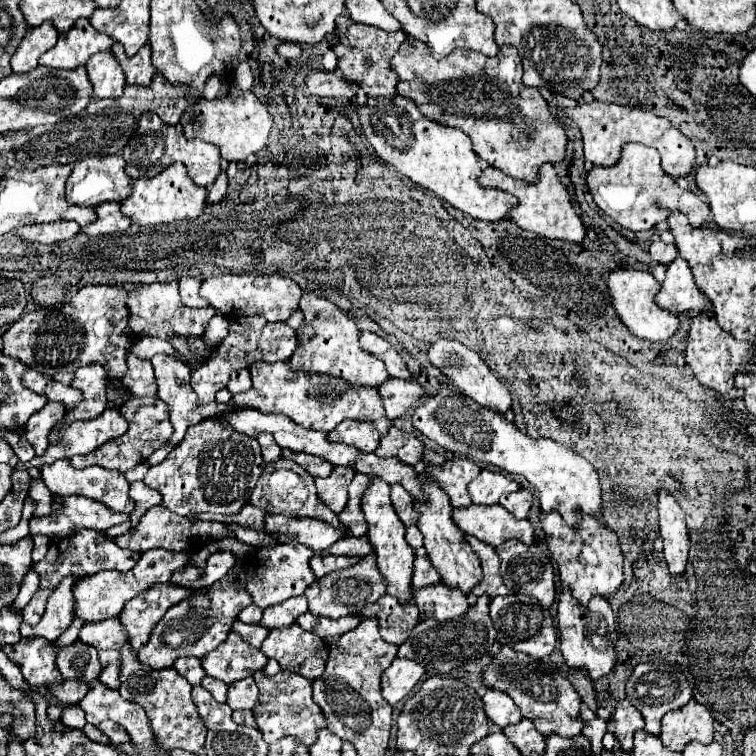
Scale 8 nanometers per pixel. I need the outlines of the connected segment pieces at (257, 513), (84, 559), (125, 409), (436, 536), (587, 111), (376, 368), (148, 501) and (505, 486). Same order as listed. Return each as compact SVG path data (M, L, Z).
M246 504L240 512L236 514L220 514L220 516L212 516L212 520L218 520L222 524L238 524L242 528L252 528L252 530L264 530L264 518L268 516L268 512L264 508L256 508L252 504Z
M82 530L82 534L74 534L74 538L66 540L66 542L50 542L48 554L44 560L36 562L32 568L38 572L40 576L40 586L38 592L32 596L32 600L28 602L28 606L20 612L22 614L22 622L36 626L38 620L44 614L44 604L48 600L48 596L52 594L52 590L60 584L60 580L66 574L80 574L80 576L88 576L88 574L96 574L100 570L118 570L118 572L128 572L134 568L134 564L138 562L140 554L132 552L132 550L122 550L118 544L114 544L112 540L108 540L102 532L90 532L90 530Z
M130 398L122 408L120 414L128 420L128 432L122 438L116 438L114 442L106 442L106 446L100 446L94 450L94 454L86 456L74 456L70 464L74 468L88 468L88 466L102 466L106 470L126 472L134 468L136 464L144 462L154 450L166 446L170 436L174 434L174 428L170 424L170 408L160 398Z
M428 476L428 482L426 482L426 498L430 498L430 502L414 502L414 506L416 506L418 514L420 514L418 528L420 528L422 536L424 536L424 548L428 550L428 558L430 558L432 566L438 570L438 574L442 578L442 584L446 584L450 588L458 588L466 596L470 596L472 588L482 582L480 558L468 546L466 534L450 518L448 494L444 494L442 488L430 476Z
M600 100L580 102L578 106L566 108L564 112L568 118L572 118L578 124L578 128L582 132L584 160L588 164L612 166L620 158L620 148L626 142L640 142L640 144L652 146L660 152L662 170L674 180L690 174L690 170L694 166L696 152L694 152L692 142L680 130L676 130L668 118L660 118L660 116L654 116L652 112L644 112L638 108L620 106L620 104L612 104L612 102L600 102Z
M304 294L300 298L300 310L304 314L304 322L314 328L314 336L308 342L302 342L290 358L290 368L296 372L312 372L312 374L330 374L342 378L350 386L380 386L390 376L384 368L384 362L366 354L358 346L358 334L354 320L348 318L336 304L316 294Z
M132 482L132 486L130 486L130 498L136 504L134 512L130 514L130 530L134 530L138 526L138 522L140 522L140 518L146 514L146 510L150 506L160 504L162 496L156 490L148 488L144 482Z
M482 470L476 480L468 484L468 494L474 504L498 504L498 498L508 492L516 492L520 486L506 474L492 472L492 470Z

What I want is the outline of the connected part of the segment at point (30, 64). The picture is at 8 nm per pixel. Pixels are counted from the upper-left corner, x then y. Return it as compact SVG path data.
M46 24L46 26L38 26L34 30L28 30L24 40L20 42L18 50L14 52L12 56L12 72L16 74L24 74L24 72L30 72L32 68L38 66L38 58L50 50L58 40L58 32Z

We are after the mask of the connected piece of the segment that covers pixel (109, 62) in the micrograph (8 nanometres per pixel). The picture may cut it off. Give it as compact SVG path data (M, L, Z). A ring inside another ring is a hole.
M110 50L94 54L86 62L86 70L88 70L88 78L90 78L90 84L94 88L96 98L114 98L114 100L118 100L122 96L124 86L126 86L124 72L118 66L118 62L114 60Z

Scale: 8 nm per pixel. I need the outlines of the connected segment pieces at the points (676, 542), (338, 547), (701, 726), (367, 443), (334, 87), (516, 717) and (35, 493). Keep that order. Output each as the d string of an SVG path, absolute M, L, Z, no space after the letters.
M668 492L658 494L658 512L660 512L660 534L664 540L664 558L670 574L678 578L686 570L690 548L684 512Z
M350 536L350 538L342 538L342 540L334 542L330 548L326 548L322 552L322 556L358 556L358 558L362 558L370 552L372 552L372 546L366 536L362 536L362 538Z
M690 700L686 706L678 710L670 710L662 718L662 732L660 740L664 742L666 748L682 752L684 746L692 740L710 744L712 734L714 734L714 718L710 710L696 700Z
M342 422L332 432L328 432L328 440L332 442L344 442L348 446L354 446L362 452L374 452L380 442L380 434L374 426L364 422Z
M312 70L306 76L306 88L310 90L310 94L316 94L316 96L332 96L332 98L354 96L354 92L350 90L348 82L342 76L326 70Z
M490 688L490 690L484 694L482 702L484 702L484 710L486 710L488 718L490 718L494 724L498 724L500 728L517 724L522 720L520 710L514 700L512 700L508 694L504 694L502 690Z
M32 480L32 486L28 490L28 496L38 502L34 516L46 514L46 510L50 510L50 498L52 498L52 494L46 490L46 486L44 486L42 480Z

